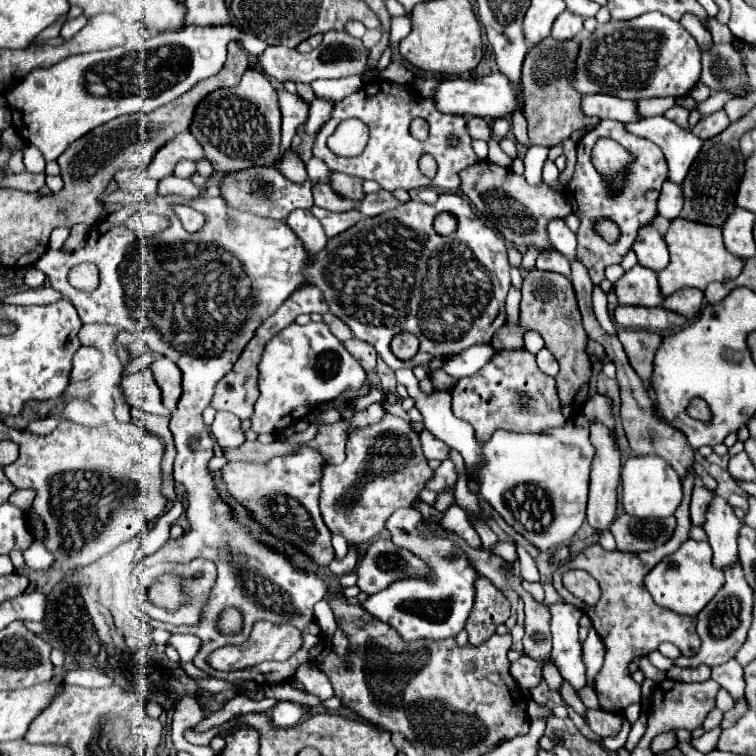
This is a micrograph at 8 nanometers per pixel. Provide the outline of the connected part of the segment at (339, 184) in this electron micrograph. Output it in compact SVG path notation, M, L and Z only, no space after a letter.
M335 172L335 182L331 182L331 188L341 196L341 198L363 198L363 190L361 190L363 180L347 176L347 174L339 174Z

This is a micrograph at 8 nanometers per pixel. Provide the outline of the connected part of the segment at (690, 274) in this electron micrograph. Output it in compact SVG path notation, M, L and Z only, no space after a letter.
M675 218L665 232L665 242L671 254L671 262L667 268L663 268L657 274L663 296L669 296L681 288L705 290L711 282L735 280L741 274L743 260L735 258L725 250L721 240L721 230L715 226L705 226L705 224L695 224L691 220Z

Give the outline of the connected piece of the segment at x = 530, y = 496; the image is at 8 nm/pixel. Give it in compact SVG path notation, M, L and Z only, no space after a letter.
M397 370L397 382L407 386L409 396L415 400L415 408L423 416L425 428L443 440L447 446L461 452L465 466L483 462L477 472L477 482L481 484L479 494L511 524L521 536L533 542L541 550L553 550L557 544L567 542L585 522L585 506L588 502L589 466L595 448L589 444L589 424L593 418L615 426L611 418L611 400L607 396L595 394L583 406L583 412L569 418L563 428L549 428L541 434L515 434L497 430L489 442L477 444L473 428L463 420L455 418L451 412L449 390L423 392L411 370Z

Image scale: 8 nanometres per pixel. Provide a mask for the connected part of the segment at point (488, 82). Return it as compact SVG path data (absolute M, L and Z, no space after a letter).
M493 72L489 76L477 78L477 80L463 80L463 78L443 78L435 92L431 94L437 110L443 114L471 114L471 116L481 116L481 118L503 118L517 110L517 100L515 92L509 86L509 80L501 72Z

